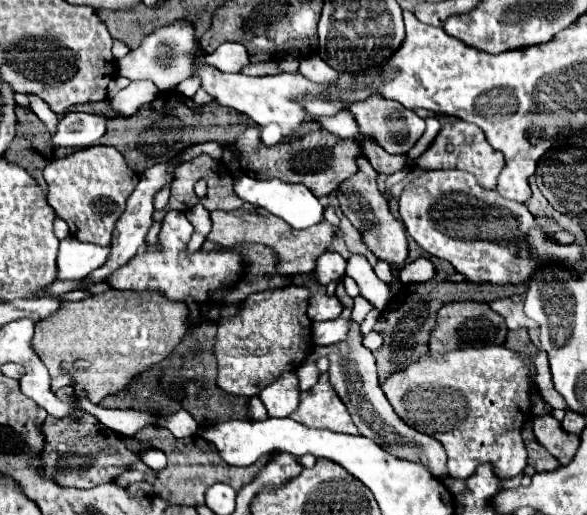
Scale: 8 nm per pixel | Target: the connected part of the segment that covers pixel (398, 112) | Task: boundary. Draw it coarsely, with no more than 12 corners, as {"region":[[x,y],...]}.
{"region":[[379,92],[351,102],[363,136],[403,154],[425,120]]}

